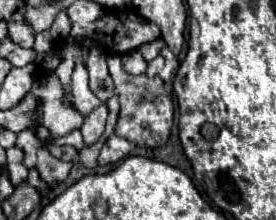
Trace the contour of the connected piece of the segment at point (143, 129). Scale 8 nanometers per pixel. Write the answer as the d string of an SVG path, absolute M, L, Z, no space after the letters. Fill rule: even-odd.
M111 54L107 58L107 64L109 64L109 72L111 72L111 78L115 82L115 90L117 90L117 96L109 98L107 100L107 108L109 108L109 118L107 118L107 128L103 132L103 136L91 144L91 146L85 146L81 152L79 152L79 158L81 158L81 164L85 168L95 168L97 166L97 156L99 156L99 150L101 146L105 144L105 140L115 132L117 136L137 144L137 146L149 146L149 148L157 148L159 144L167 144L169 140L169 134L171 134L171 126L173 126L173 102L171 98L161 90L161 88L155 88L155 82L149 80L145 74L141 76L133 76L133 74L127 74L123 70L123 62L121 62L121 56L119 54ZM119 102L121 102L121 112L119 112ZM115 124L117 124L117 130L115 130Z

